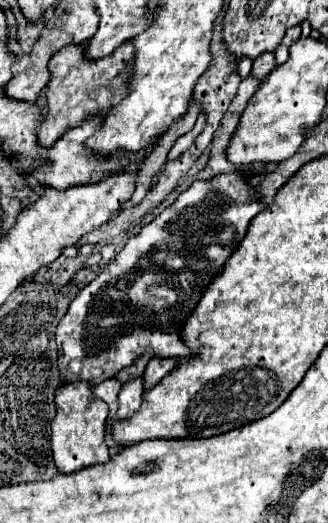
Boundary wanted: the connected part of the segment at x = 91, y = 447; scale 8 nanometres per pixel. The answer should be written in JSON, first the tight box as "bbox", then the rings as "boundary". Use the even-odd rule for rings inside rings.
{"bbox":[52,382,108,474],"boundary":[[[68,382],[68,386],[60,384],[56,390],[56,418],[52,422],[52,452],[54,462],[62,474],[78,472],[86,466],[108,462],[108,448],[104,444],[106,434],[106,416],[108,404],[94,396],[92,386],[88,382]]]}

